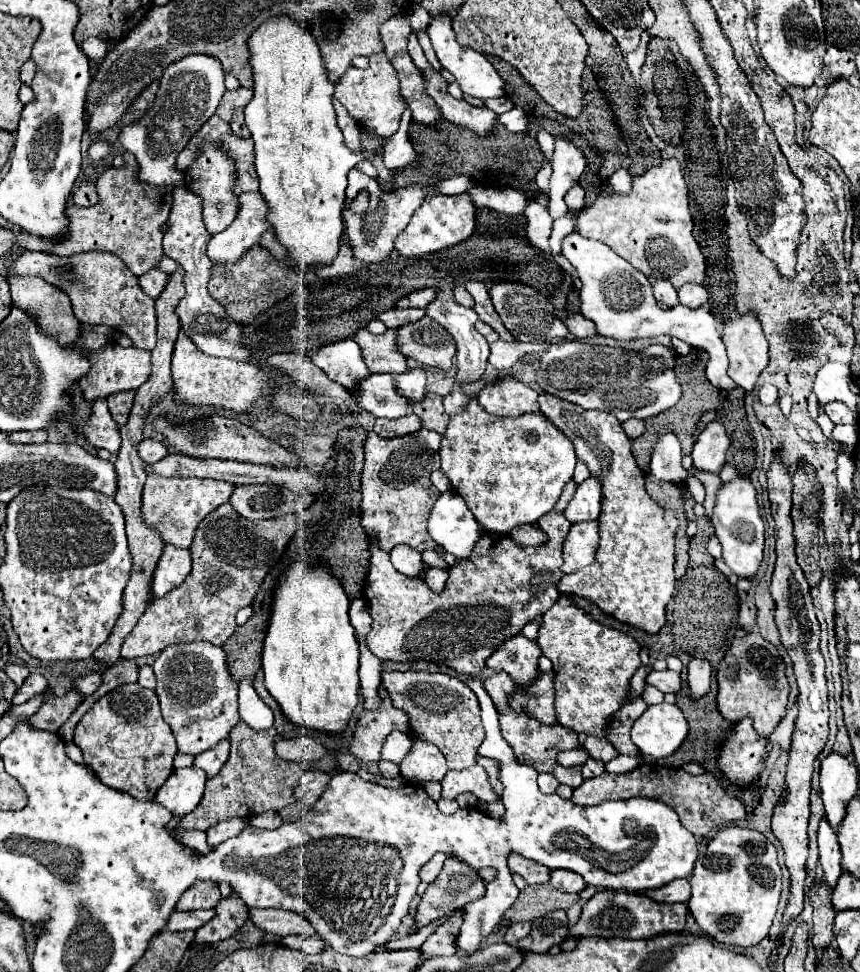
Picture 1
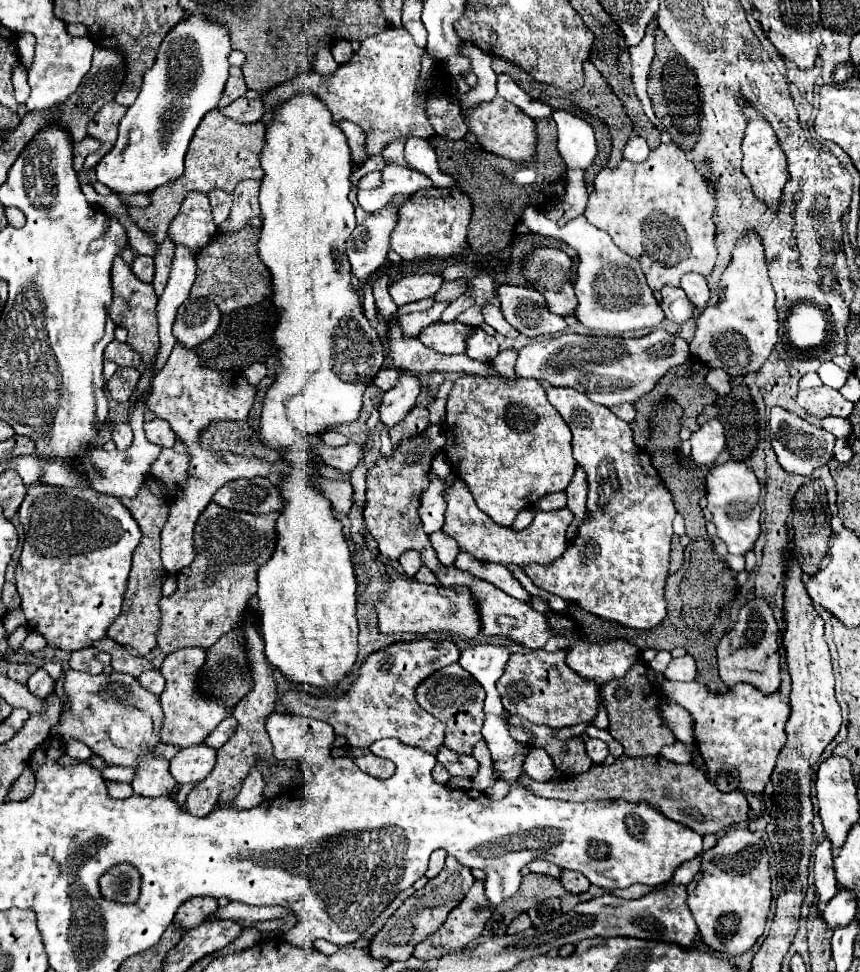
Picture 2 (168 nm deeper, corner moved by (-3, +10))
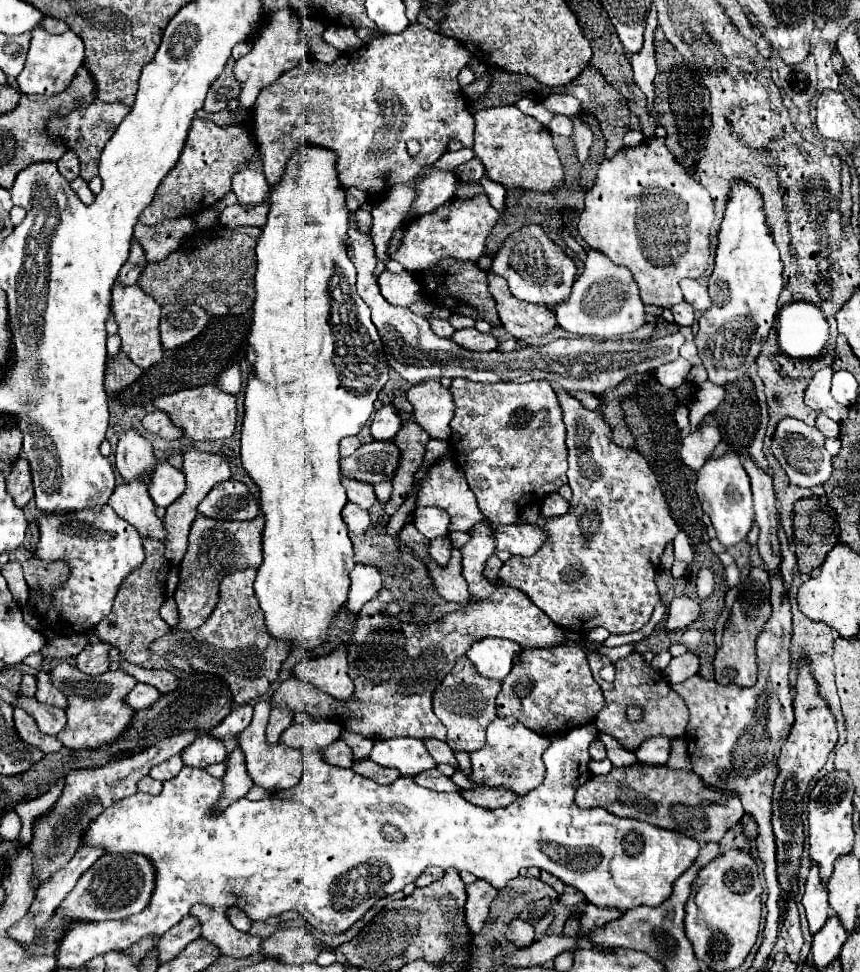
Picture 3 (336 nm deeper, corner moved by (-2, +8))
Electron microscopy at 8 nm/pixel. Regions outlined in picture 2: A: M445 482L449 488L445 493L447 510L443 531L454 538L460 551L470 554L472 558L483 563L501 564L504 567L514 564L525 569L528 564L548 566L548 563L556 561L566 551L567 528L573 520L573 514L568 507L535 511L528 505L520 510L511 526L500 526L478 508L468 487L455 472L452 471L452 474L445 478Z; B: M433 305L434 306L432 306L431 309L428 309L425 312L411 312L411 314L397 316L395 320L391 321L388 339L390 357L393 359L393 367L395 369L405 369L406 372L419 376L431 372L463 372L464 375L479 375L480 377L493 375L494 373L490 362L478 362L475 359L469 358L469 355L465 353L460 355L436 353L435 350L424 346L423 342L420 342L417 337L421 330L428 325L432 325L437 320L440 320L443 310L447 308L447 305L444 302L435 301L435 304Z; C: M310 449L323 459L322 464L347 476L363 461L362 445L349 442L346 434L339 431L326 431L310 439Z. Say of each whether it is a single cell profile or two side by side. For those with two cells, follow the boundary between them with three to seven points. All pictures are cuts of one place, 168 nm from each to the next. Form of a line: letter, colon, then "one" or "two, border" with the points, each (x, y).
A: two, border (535, 511), (531, 521), (523, 529), (510, 528)
B: two, border (395, 319), (404, 335), (407, 337), (414, 335), (416, 337)
C: two, border (317, 438), (331, 446), (349, 443)

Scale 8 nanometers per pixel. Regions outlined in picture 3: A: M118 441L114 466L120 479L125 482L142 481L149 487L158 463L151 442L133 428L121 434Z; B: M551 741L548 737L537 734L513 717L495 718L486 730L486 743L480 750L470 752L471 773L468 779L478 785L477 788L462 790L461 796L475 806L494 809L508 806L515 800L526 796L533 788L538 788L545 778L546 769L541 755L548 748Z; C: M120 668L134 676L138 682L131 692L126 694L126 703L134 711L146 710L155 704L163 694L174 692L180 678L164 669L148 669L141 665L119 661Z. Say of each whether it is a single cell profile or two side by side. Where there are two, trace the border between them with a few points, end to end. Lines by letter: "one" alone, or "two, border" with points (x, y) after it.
A: one
B: two, border (478, 787), (500, 786), (512, 791), (518, 798)
C: two, border (138, 683), (148, 683), (161, 694)

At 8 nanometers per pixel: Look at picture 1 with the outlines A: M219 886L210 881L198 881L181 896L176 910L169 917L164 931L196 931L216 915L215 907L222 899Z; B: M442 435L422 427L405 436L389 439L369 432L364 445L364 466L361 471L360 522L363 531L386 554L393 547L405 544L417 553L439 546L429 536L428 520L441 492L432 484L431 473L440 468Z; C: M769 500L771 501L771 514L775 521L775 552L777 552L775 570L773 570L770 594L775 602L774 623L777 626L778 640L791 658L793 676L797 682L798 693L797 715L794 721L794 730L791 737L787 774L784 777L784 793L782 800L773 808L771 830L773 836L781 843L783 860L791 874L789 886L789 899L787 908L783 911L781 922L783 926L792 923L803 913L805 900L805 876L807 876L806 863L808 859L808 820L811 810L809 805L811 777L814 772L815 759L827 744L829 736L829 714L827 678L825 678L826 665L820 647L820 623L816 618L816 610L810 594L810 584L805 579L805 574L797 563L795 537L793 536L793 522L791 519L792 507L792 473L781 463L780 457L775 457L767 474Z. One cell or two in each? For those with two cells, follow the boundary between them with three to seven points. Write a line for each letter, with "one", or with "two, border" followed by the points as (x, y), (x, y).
A: two, border (213, 909), (194, 910), (176, 910)
B: one
C: one

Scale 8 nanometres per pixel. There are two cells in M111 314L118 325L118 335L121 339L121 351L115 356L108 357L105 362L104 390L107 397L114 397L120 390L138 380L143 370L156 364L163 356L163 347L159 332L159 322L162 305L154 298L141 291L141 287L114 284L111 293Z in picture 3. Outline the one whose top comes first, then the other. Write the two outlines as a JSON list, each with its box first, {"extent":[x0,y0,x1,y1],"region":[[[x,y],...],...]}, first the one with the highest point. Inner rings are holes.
[{"extent":[111,284,163,370],"region":[[[114,284],[111,293],[111,314],[118,325],[118,335],[121,339],[121,351],[125,352],[131,361],[139,368],[148,370],[163,356],[163,347],[159,332],[159,322],[162,305],[157,304],[154,298],[141,291],[141,287]]]},{"extent":[104,352,143,397],"region":[[[118,352],[115,356],[108,357],[105,362],[104,390],[107,397],[114,397],[120,390],[138,380],[143,369],[135,365],[125,352]]]}]

